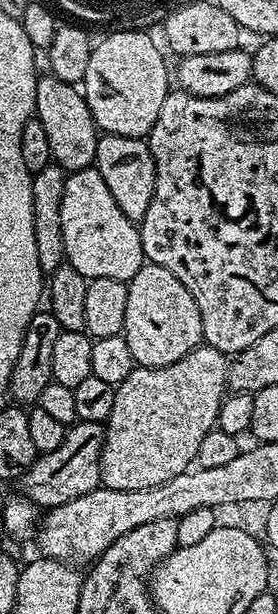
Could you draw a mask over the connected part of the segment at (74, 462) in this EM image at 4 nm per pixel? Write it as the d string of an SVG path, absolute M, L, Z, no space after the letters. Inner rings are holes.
M78 420L68 428L65 439L61 439L61 447L54 451L41 453L22 477L18 478L18 492L28 497L40 510L46 511L61 503L69 503L69 499L77 499L81 495L89 495L89 491L100 488L99 464L103 454L105 429L97 421Z

